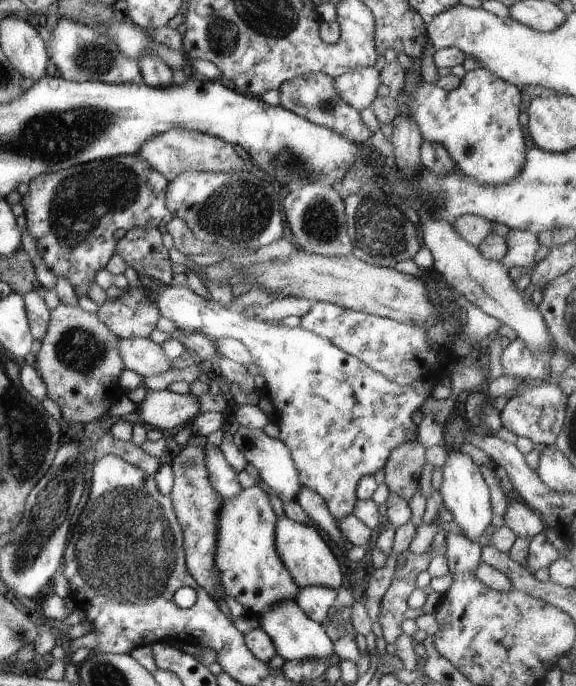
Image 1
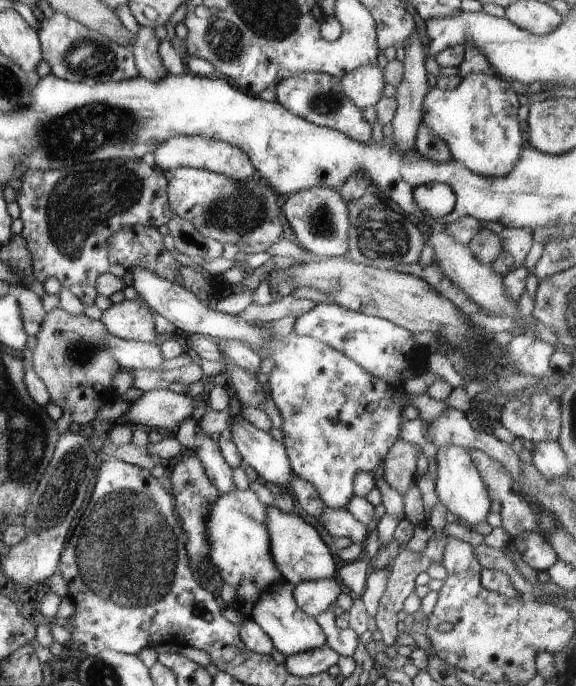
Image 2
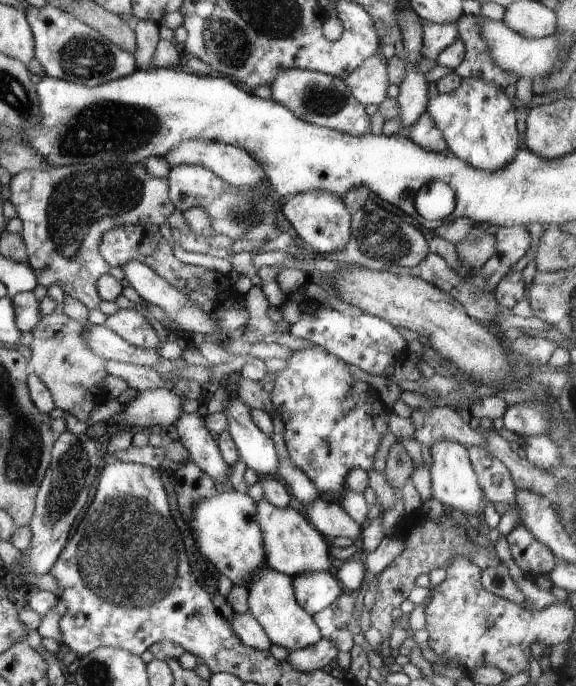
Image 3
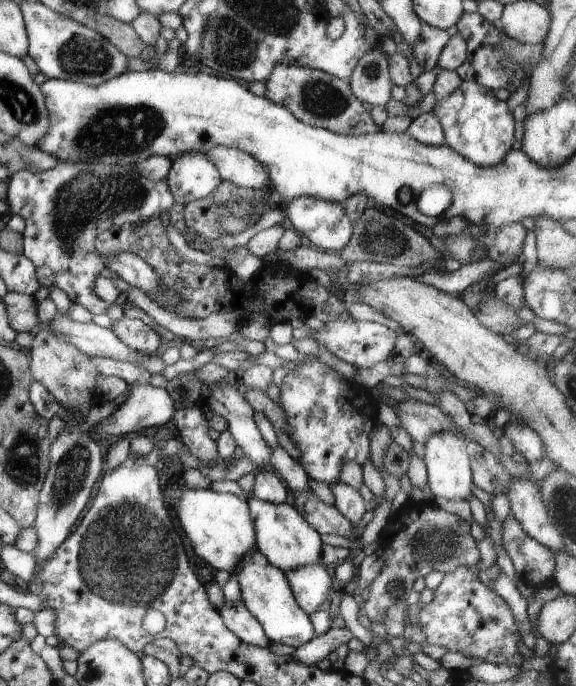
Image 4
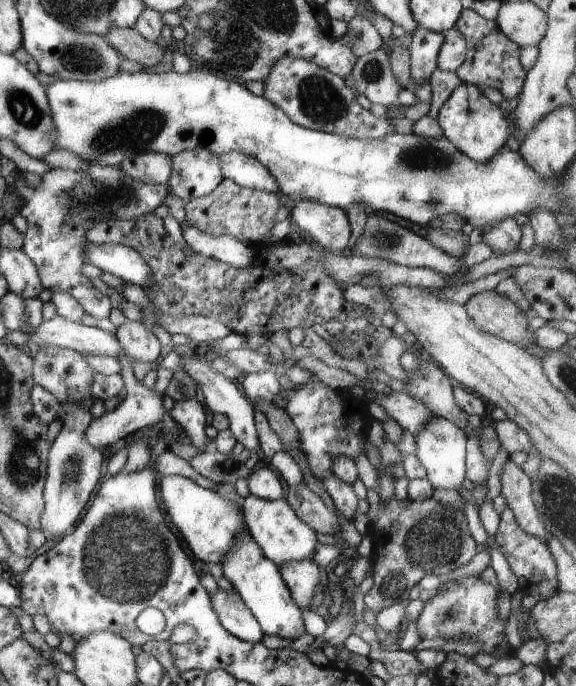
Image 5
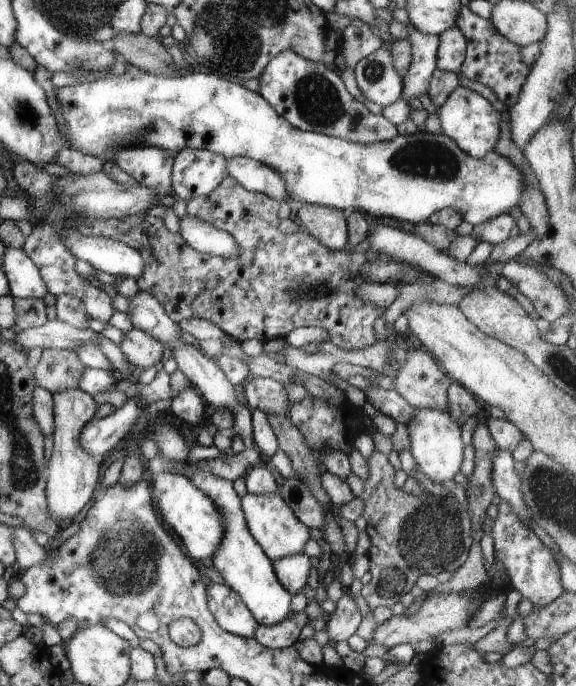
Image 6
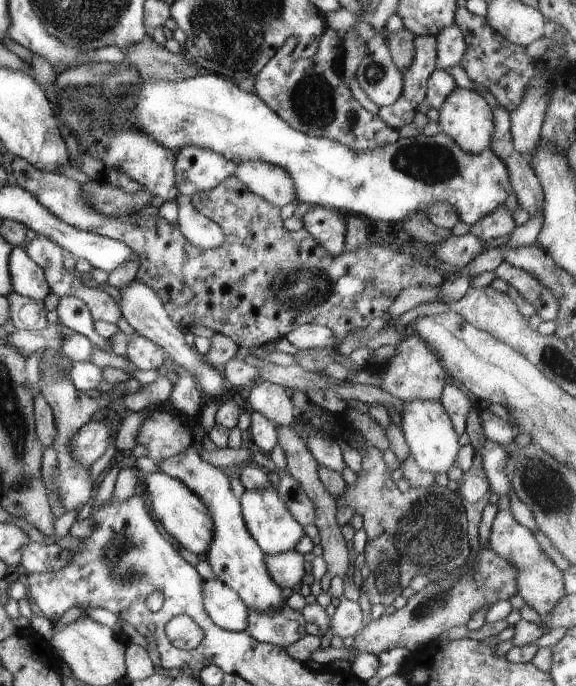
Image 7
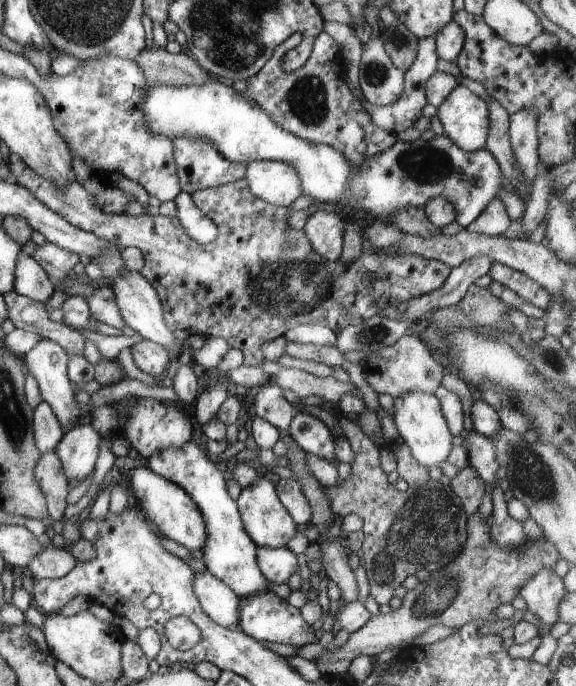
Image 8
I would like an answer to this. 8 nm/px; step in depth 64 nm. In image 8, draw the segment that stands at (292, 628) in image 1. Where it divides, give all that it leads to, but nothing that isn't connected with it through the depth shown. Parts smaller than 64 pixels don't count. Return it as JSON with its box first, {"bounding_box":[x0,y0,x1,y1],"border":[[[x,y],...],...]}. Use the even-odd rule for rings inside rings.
{"bounding_box":[146,440,271,598],"border":[[[190,440],[184,446],[168,446],[166,450],[152,454],[152,458],[148,458],[146,467],[154,474],[180,486],[200,508],[200,514],[206,524],[206,542],[201,551],[202,561],[207,570],[234,589],[240,598],[248,598],[248,594],[252,596],[252,594],[271,592],[268,588],[268,580],[260,572],[256,562],[257,544],[252,542],[244,530],[238,503],[226,489],[228,478],[224,478],[221,470],[210,460],[207,453]]]}

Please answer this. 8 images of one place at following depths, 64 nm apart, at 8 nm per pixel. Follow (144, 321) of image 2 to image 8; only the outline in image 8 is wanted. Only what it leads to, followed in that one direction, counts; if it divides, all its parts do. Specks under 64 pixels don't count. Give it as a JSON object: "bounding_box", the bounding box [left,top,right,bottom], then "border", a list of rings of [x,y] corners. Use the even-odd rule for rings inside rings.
{"bounding_box":[130,339,170,378],"border":[[[143,339],[141,342],[136,342],[134,346],[130,347],[134,364],[142,372],[151,374],[154,378],[158,378],[166,364],[170,362],[170,353],[159,344]]]}

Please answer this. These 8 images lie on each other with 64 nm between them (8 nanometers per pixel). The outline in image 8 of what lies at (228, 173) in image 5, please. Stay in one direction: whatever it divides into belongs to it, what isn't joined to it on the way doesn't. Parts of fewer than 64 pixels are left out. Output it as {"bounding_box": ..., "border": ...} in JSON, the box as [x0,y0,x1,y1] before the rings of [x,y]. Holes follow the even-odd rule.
{"bounding_box":[244,160,304,206],"border":[[[282,160],[250,161],[244,179],[254,196],[276,206],[290,206],[304,194],[296,168]]]}

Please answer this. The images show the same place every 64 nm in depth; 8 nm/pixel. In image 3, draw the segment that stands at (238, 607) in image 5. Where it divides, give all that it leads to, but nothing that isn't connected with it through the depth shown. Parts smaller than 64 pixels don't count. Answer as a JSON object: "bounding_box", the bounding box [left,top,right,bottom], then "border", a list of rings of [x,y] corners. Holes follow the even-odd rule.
{"bounding_box":[228,610,273,650],"border":[[[249,610],[245,613],[234,612],[233,616],[228,618],[228,622],[236,636],[254,650],[269,650],[273,644]]]}

